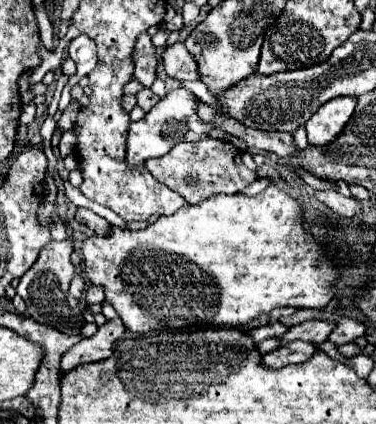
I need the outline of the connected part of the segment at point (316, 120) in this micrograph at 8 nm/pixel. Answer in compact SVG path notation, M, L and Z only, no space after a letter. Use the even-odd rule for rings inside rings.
M335 97L331 103L325 103L315 111L315 115L307 121L307 137L309 145L323 145L331 143L339 131L347 125L347 119L353 115L355 109L355 97Z

